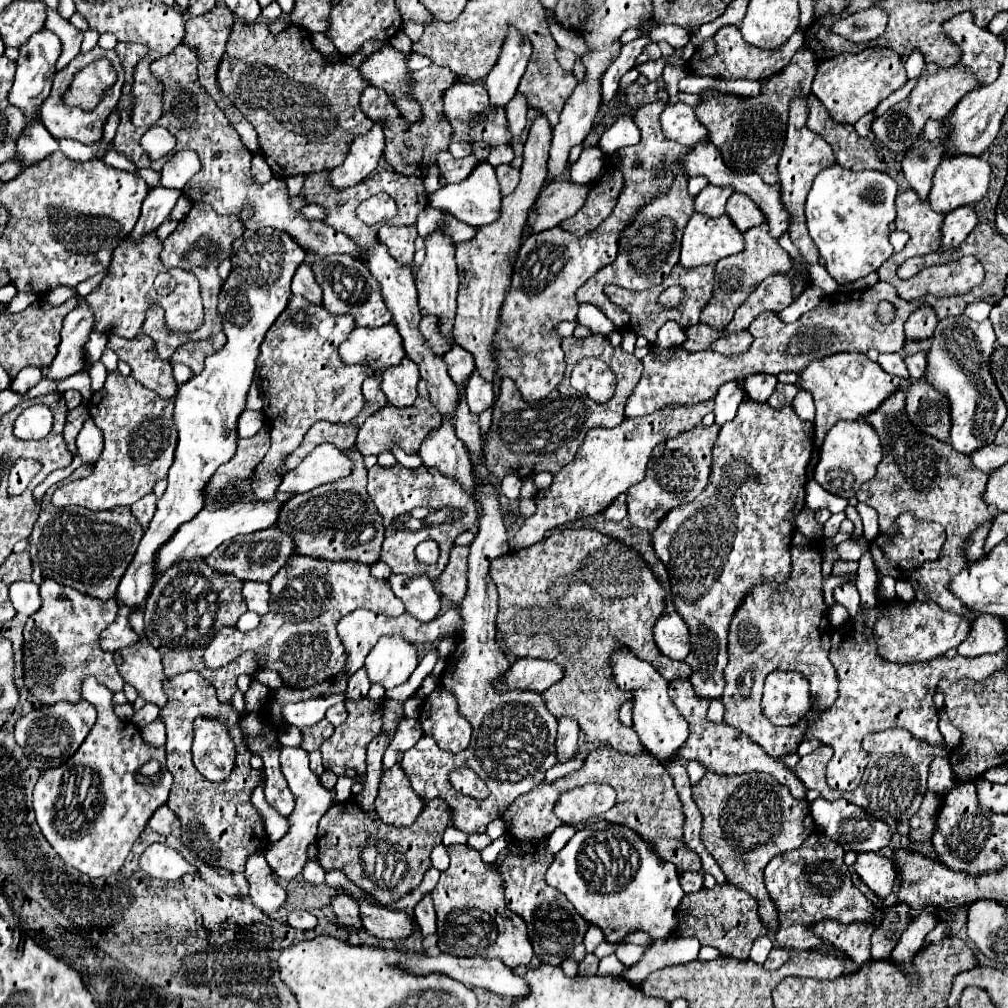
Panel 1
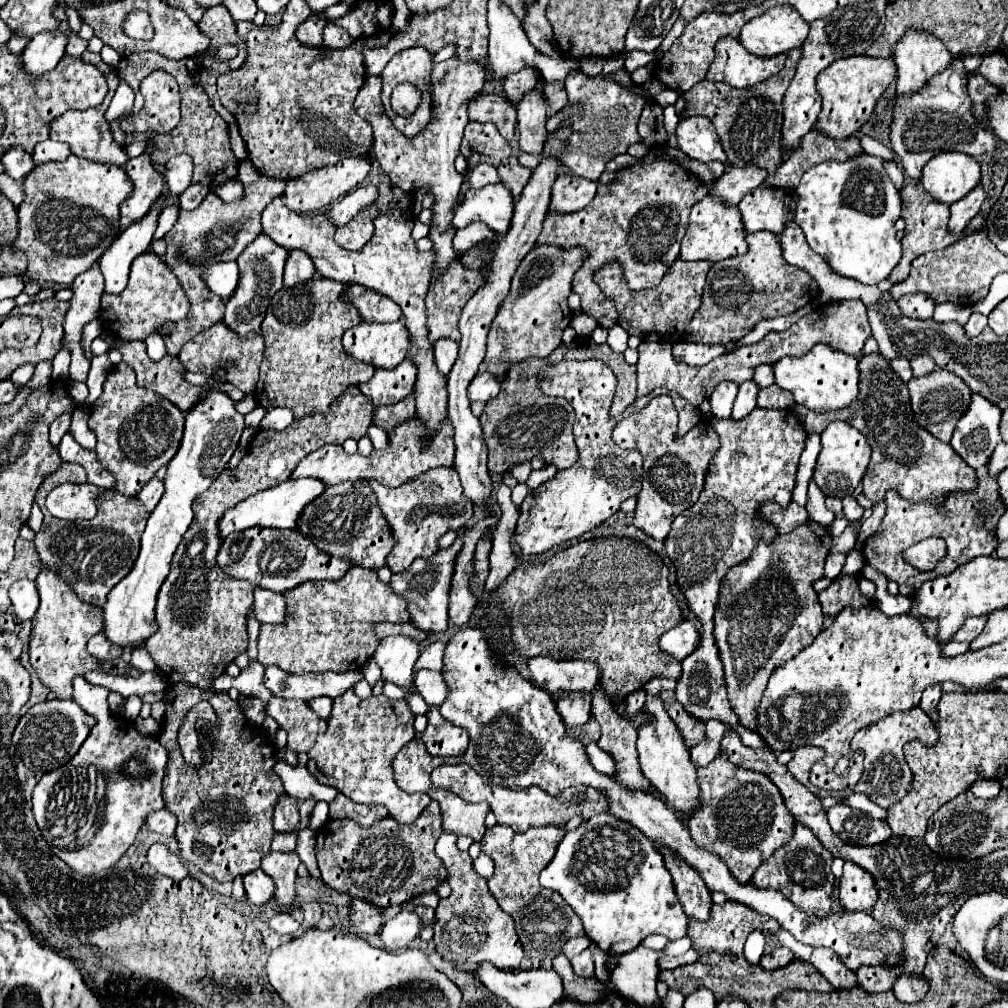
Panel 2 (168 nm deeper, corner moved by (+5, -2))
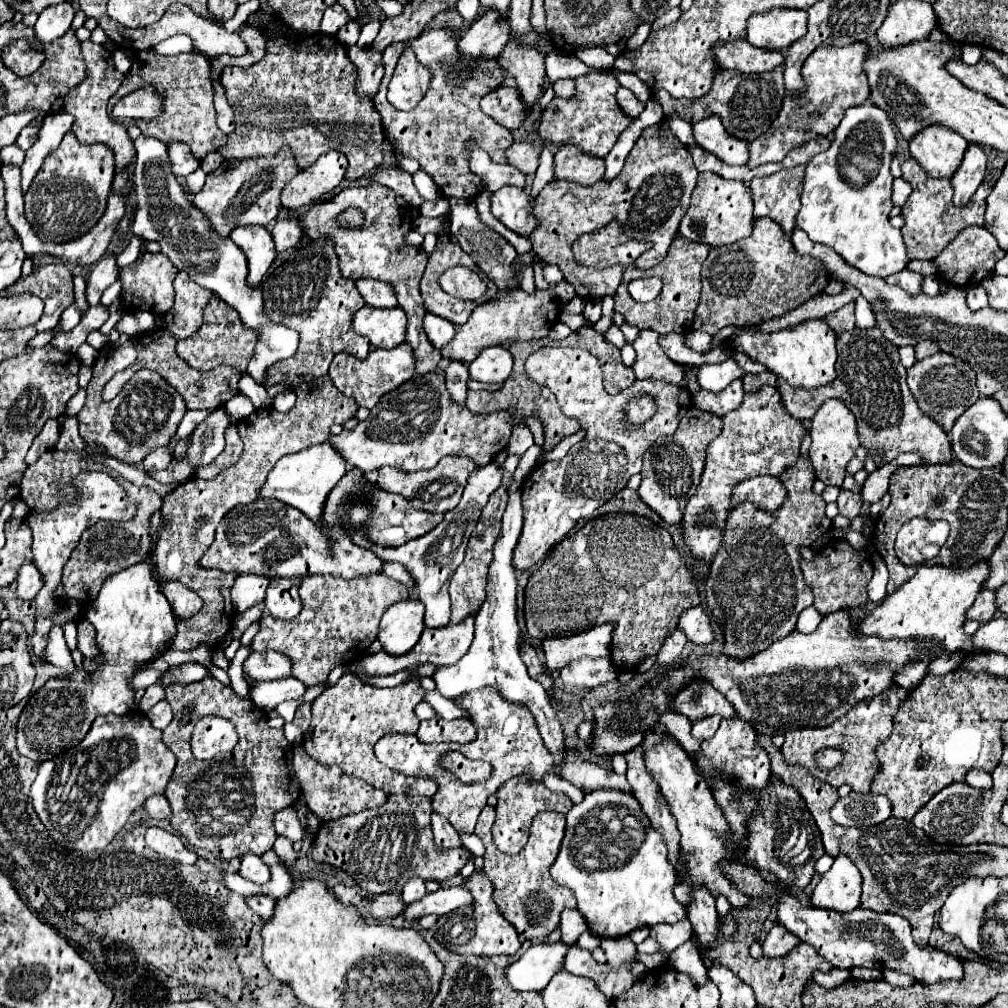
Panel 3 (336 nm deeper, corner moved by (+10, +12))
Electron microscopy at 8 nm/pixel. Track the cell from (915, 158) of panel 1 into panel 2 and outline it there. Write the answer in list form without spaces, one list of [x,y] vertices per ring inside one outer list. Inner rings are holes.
[[[954,59],[950,67],[934,75],[924,87],[912,95],[896,95],[890,99],[892,123],[890,123],[890,147],[898,155],[904,173],[910,179],[920,179],[922,167],[938,153],[960,151],[972,157],[998,149],[998,141],[992,135],[988,123],[974,119],[972,101],[968,95],[966,67],[962,59]]]

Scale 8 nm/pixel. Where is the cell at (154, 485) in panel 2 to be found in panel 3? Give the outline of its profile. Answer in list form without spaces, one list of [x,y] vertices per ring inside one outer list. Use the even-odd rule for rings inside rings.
[[[159,447],[159,449],[155,449],[155,451],[151,451],[151,453],[147,455],[147,459],[143,461],[143,469],[145,469],[145,473],[163,471],[163,469],[169,467],[171,459],[173,459],[173,457],[169,455],[167,447]]]

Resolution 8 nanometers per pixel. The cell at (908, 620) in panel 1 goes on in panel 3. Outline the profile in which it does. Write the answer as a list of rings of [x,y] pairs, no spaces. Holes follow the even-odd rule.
[[[985,589],[979,593],[979,597],[975,599],[975,603],[969,607],[969,613],[965,613],[967,621],[979,621],[981,625],[991,621],[995,615],[995,591]]]

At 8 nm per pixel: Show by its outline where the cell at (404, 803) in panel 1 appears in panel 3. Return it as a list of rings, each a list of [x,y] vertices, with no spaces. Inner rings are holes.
[[[343,673],[343,677],[323,691],[313,701],[313,719],[309,731],[303,739],[303,749],[321,765],[337,765],[345,775],[357,777],[373,785],[375,789],[385,791],[387,795],[425,795],[433,797],[437,783],[423,777],[405,777],[397,771],[391,771],[377,761],[373,745],[387,733],[415,733],[419,729],[419,719],[413,709],[423,701],[423,689],[419,679],[409,679],[397,687],[373,687],[363,683],[353,673]]]

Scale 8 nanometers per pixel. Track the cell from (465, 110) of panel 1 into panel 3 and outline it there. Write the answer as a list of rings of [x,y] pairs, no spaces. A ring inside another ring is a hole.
[[[497,87],[481,99],[481,109],[489,117],[493,117],[499,125],[507,129],[517,129],[525,119],[525,107],[519,99],[517,89],[513,87]]]

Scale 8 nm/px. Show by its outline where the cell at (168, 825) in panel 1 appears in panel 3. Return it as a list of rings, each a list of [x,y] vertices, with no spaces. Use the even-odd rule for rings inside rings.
[[[153,795],[145,801],[145,811],[153,817],[153,819],[169,819],[171,817],[171,807],[169,801],[163,795]]]

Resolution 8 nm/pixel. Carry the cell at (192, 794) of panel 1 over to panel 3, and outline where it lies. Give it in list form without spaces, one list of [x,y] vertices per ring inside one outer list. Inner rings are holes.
[[[205,677],[203,681],[197,681],[191,685],[169,685],[165,689],[165,693],[167,693],[165,699],[169,701],[169,705],[173,709],[173,721],[163,729],[163,743],[177,757],[175,773],[165,789],[165,797],[173,809],[171,827],[179,835],[183,835],[185,841],[193,849],[205,849],[205,851],[213,853],[223,863],[231,861],[233,857],[241,857],[245,853],[263,855],[265,851],[273,849],[273,843],[277,837],[277,833],[273,829],[273,815],[279,809],[285,809],[289,805],[297,803],[299,795],[301,795],[299,779],[293,771],[293,745],[285,739],[283,729],[271,729],[267,725],[267,713],[263,715],[263,711],[257,709],[251,701],[237,697],[231,687],[219,683],[215,677]],[[187,703],[195,705],[195,713],[191,715],[191,721],[187,727],[179,727],[179,719],[181,719],[183,707]],[[205,715],[217,715],[217,717],[229,719],[239,733],[239,741],[231,753],[223,753],[221,757],[215,757],[209,761],[195,759],[191,753],[191,745],[189,745],[191,731],[195,727],[195,717],[205,717]]]

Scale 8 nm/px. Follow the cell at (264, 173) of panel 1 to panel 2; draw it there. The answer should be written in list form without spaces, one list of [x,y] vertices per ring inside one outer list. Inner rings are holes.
[[[244,159],[238,167],[238,179],[246,185],[246,183],[254,183],[254,179],[258,179],[258,171],[254,171],[254,165],[250,163],[250,159]]]

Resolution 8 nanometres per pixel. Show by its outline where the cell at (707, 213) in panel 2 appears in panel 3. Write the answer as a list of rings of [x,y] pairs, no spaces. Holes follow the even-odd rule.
[[[701,173],[693,189],[691,205],[681,219],[679,233],[689,241],[701,241],[711,247],[731,245],[753,231],[753,201],[749,187],[741,181],[727,181],[715,173]]]

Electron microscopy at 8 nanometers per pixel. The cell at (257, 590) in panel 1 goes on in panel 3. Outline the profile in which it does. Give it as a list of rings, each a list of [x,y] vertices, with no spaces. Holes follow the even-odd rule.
[[[271,579],[265,593],[265,609],[277,619],[293,619],[301,611],[299,585],[291,579]]]

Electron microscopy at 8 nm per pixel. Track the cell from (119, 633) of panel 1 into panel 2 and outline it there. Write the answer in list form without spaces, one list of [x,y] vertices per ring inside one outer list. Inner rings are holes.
[[[102,633],[90,637],[88,641],[88,653],[96,657],[98,661],[114,661],[122,655],[122,647],[114,647],[108,639],[104,639]]]

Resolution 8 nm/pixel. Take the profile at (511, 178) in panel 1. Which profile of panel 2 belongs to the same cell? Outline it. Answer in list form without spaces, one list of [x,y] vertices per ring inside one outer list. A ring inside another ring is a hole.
[[[516,157],[504,159],[504,161],[500,163],[500,167],[498,167],[498,173],[502,175],[504,185],[512,191],[514,199],[520,197],[522,189],[526,187],[526,183],[528,183],[528,179],[530,179],[530,175],[532,175],[532,171],[530,171],[528,167],[524,167],[524,165],[520,165]]]

